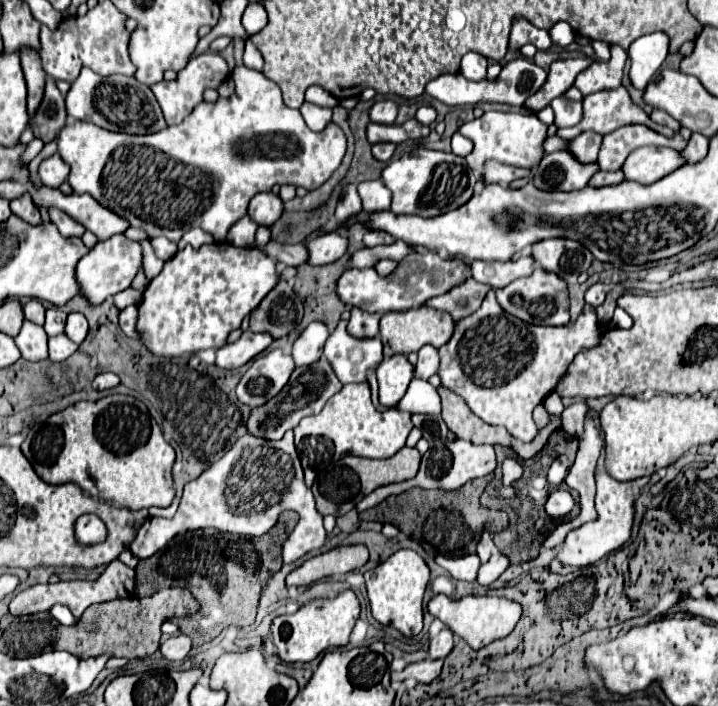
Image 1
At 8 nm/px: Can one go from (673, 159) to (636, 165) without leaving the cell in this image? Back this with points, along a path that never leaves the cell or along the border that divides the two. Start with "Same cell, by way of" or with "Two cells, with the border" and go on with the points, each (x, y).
Same cell, by way of (655, 157)

